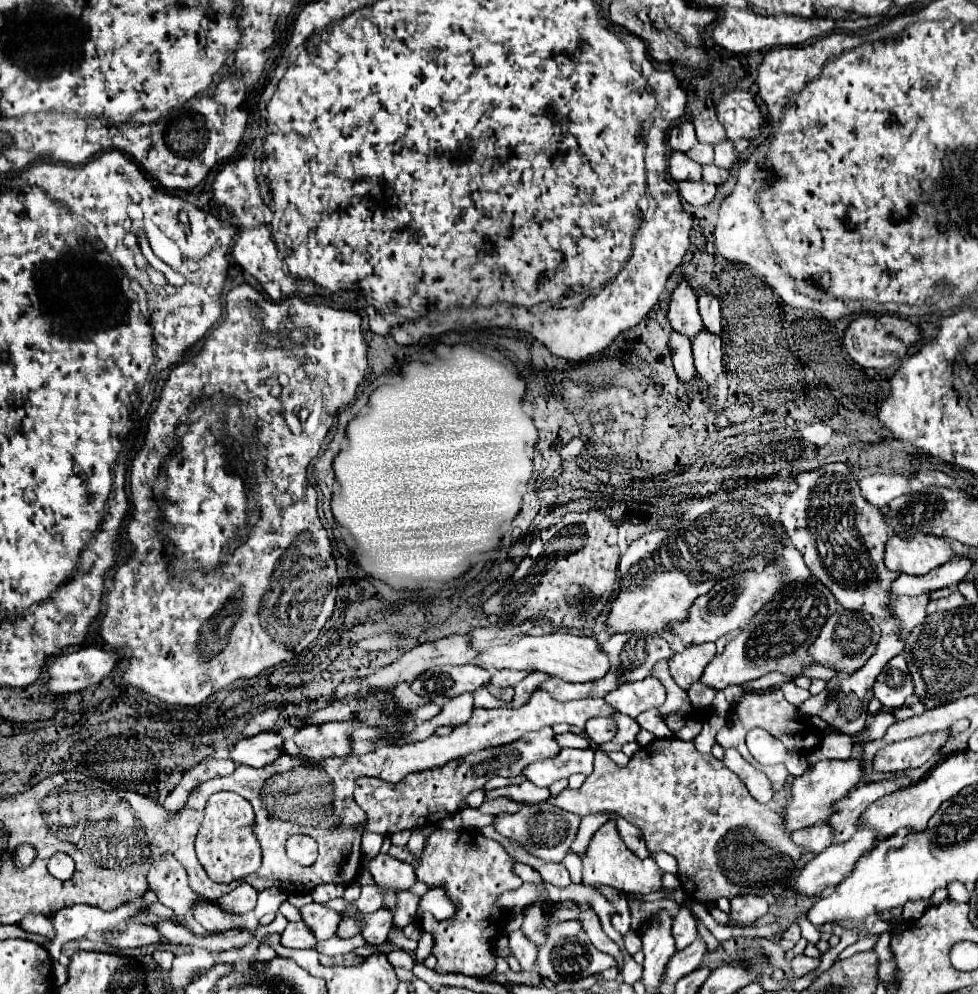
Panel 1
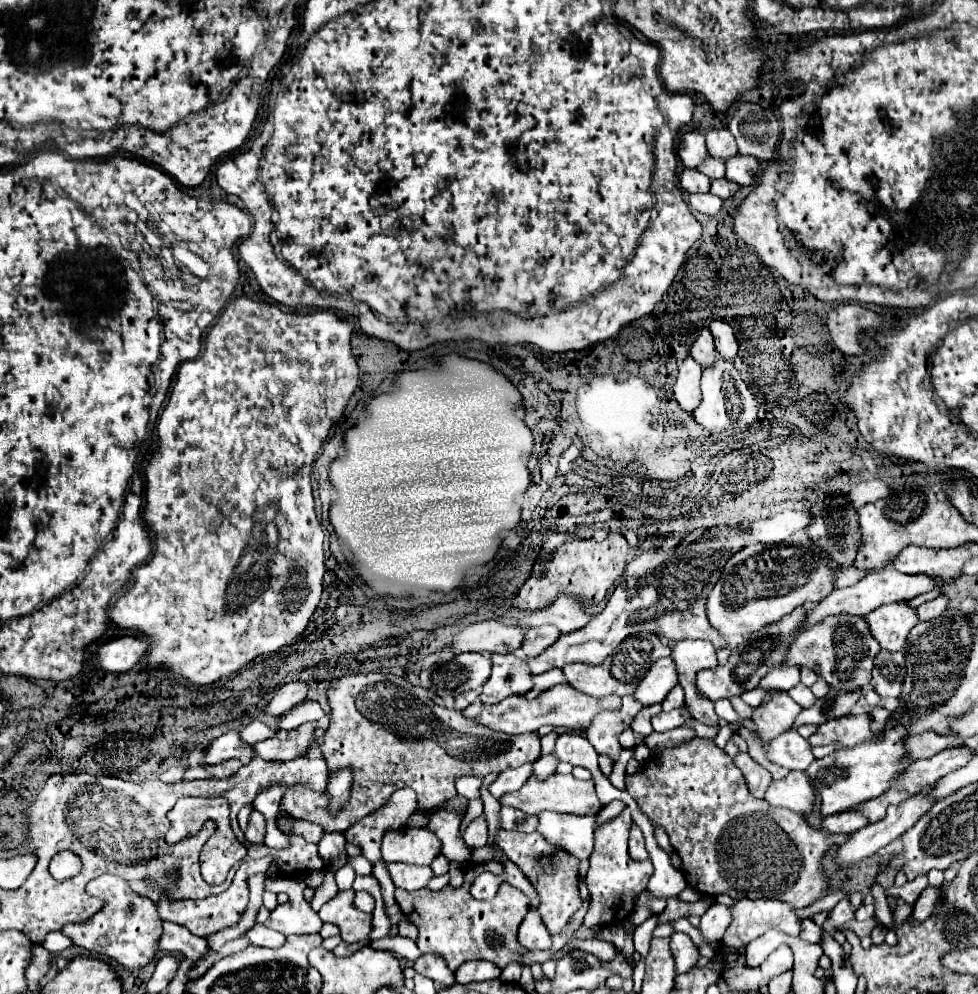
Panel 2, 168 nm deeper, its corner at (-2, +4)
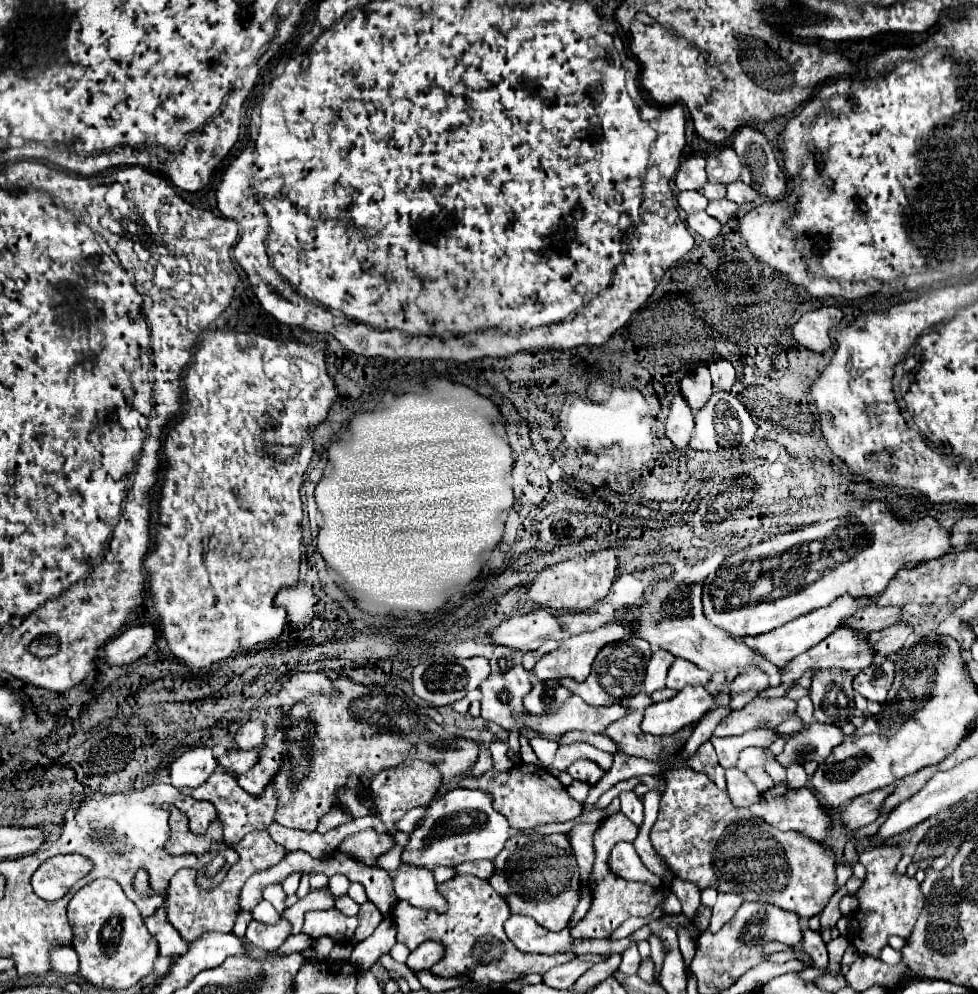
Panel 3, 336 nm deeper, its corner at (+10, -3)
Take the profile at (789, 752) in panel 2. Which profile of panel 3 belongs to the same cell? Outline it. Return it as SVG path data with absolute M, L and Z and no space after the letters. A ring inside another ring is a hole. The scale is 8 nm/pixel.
M794 764L792 768L786 770L788 772L788 788L794 788L794 790L800 790L800 788L806 788L808 786L808 776L804 772L804 768L798 764Z

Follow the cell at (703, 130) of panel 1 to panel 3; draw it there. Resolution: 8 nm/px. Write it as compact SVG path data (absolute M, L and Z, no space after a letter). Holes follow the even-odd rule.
M722 146L714 156L706 158L706 172L710 182L730 184L740 178L742 164L730 146Z

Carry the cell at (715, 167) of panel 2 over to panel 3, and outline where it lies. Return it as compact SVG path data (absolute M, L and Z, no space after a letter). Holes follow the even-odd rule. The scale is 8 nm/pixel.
M708 182L704 188L700 188L700 192L708 200L722 200L722 198L726 198L726 186L724 184L712 184L712 182Z

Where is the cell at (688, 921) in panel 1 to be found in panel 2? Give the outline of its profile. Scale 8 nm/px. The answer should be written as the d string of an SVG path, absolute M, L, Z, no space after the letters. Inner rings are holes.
M686 933L672 935L670 947L672 947L672 955L674 955L674 961L676 961L678 973L686 973L688 969L692 969L696 965L700 955L698 955L696 945L692 943L692 939Z

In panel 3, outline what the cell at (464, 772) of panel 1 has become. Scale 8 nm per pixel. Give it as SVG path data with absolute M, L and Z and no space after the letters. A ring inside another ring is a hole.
M346 678L334 680L338 696L312 696L290 710L290 722L304 718L304 712L316 722L316 734L312 738L314 748L308 754L312 764L310 774L298 782L290 782L290 770L284 766L276 778L280 802L276 810L276 822L288 828L316 830L318 820L334 806L340 786L352 792L368 792L372 776L386 766L400 764L404 760L428 760L436 764L444 776L444 784L450 784L454 776L468 772L478 760L478 744L472 740L456 738L448 728L430 720L420 706L396 686L364 686Z

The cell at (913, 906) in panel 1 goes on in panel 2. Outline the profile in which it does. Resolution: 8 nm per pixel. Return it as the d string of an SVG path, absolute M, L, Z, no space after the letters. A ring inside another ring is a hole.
M922 875L922 877L916 877L914 881L904 883L902 887L890 887L890 889L886 891L886 895L902 897L906 903L914 905L914 903L916 903L916 899L920 897L920 893L922 893L926 887L928 887L928 879L926 879L926 875Z

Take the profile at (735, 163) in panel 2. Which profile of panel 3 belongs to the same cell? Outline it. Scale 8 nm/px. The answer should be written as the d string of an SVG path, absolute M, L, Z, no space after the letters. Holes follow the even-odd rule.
M732 182L732 184L728 184L728 196L726 196L728 200L732 200L732 202L736 202L738 206L742 206L742 204L746 204L746 202L754 202L754 200L758 200L758 192L756 190L752 190L752 188L748 188L744 182Z

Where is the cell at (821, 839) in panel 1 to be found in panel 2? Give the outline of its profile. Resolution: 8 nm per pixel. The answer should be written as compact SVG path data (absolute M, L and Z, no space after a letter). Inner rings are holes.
M844 811L844 813L836 813L836 815L828 815L822 819L822 829L828 833L852 833L856 829L862 829L864 825L868 825L868 821L864 821L864 817L860 817L860 813L854 811Z

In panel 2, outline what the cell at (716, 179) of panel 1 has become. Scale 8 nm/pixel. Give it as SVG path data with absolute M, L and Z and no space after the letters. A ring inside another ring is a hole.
M724 177L724 179L712 179L710 191L716 193L718 197L722 197L722 199L728 199L728 197L732 197L732 193L738 191L738 187L740 187L740 185L736 185L736 183L732 183L732 181L728 181L728 179Z

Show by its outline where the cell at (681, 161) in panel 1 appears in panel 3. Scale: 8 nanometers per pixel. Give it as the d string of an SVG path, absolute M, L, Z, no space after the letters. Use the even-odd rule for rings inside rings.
M680 192L678 194L678 206L686 212L686 214L694 214L694 212L702 212L708 206L708 200L700 194L700 192Z

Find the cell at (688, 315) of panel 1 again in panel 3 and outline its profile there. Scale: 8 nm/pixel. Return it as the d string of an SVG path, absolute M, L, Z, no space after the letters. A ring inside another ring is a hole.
M700 364L700 366L696 366L696 370L692 374L686 374L682 378L680 392L682 392L684 400L688 402L688 406L692 408L692 412L698 412L700 408L704 408L704 404L712 396L712 382L710 382L708 368L704 364Z

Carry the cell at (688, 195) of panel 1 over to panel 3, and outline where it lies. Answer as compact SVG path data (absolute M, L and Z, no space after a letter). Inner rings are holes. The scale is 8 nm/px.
M698 212L698 214L688 216L688 218L686 218L686 224L688 224L688 228L690 228L692 232L700 234L704 240L716 238L716 236L720 234L720 230L722 230L722 224L720 224L716 218L708 216L706 212Z

